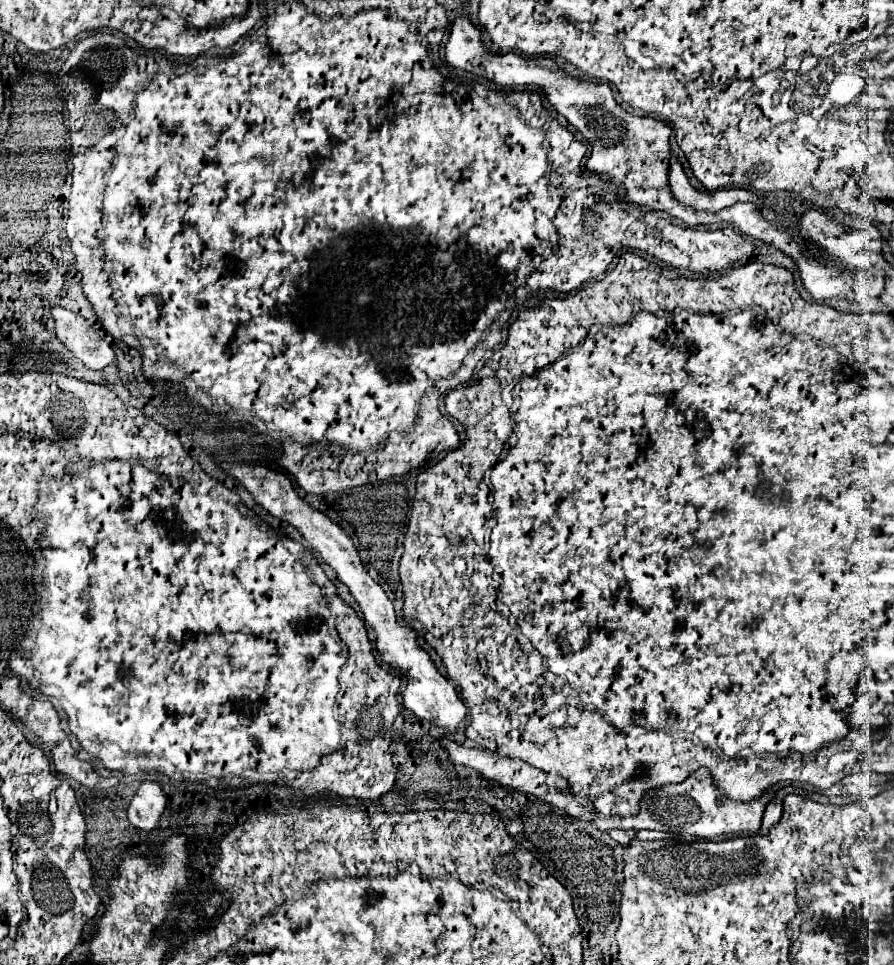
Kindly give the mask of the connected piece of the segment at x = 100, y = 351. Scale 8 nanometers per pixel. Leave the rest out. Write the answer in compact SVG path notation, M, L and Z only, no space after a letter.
M55 306L51 316L55 320L55 334L59 342L65 344L65 348L73 352L87 368L103 370L115 362L111 344L105 342L83 316L61 306Z

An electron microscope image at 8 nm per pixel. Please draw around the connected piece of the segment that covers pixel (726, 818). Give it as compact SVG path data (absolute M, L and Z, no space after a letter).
M699 768L681 784L669 784L647 792L641 800L641 810L631 818L631 822L639 822L639 830L663 830L671 834L689 834L699 838L715 838L721 834L741 834L751 832L755 834L761 828L761 818L765 806L775 798L777 788L771 794L757 798L753 802L735 802L725 798L707 768Z

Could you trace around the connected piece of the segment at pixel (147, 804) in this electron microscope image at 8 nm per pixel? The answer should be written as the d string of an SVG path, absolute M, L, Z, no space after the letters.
M143 782L127 808L127 818L133 828L151 832L159 826L159 818L165 812L167 798L157 782Z

